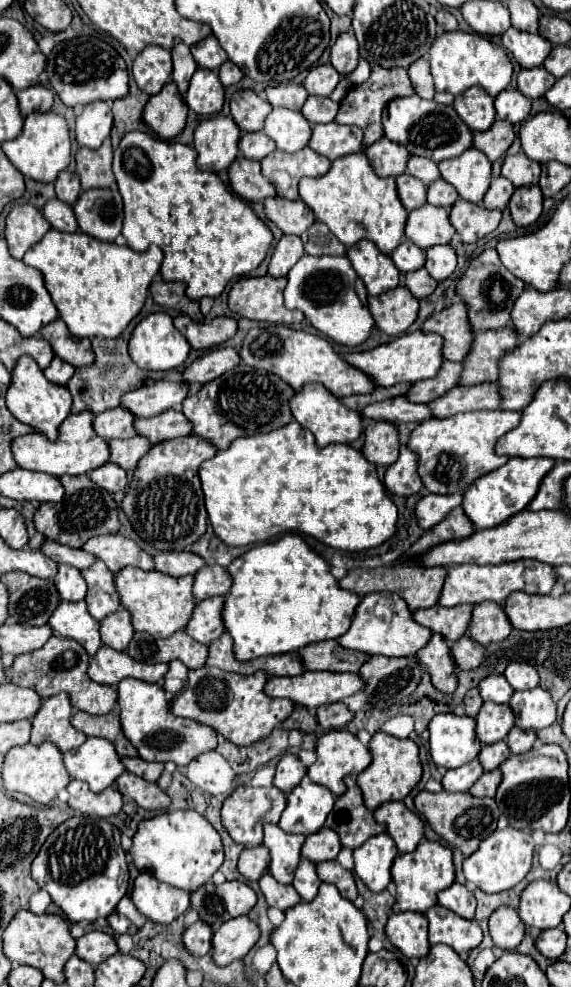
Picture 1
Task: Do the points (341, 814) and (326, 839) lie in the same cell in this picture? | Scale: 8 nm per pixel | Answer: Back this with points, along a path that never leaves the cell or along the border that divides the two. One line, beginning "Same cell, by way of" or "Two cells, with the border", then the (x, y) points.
Two cells, with the border (325, 826), (327, 828), (332, 829), (332, 831), (335, 831), (339, 835), (342, 847)

